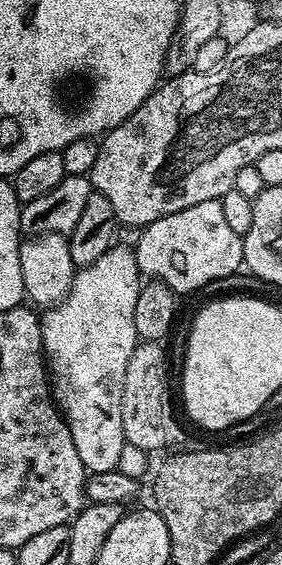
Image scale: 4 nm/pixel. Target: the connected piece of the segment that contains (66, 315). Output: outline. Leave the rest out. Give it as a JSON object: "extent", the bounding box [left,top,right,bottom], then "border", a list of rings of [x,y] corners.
{"extent":[39,246,141,474],"border":[[[112,246],[108,252],[101,254],[101,258],[97,258],[97,262],[78,269],[71,283],[69,294],[61,303],[52,304],[50,308],[46,309],[39,321],[41,338],[43,339],[43,354],[45,363],[49,369],[49,383],[55,397],[56,405],[63,414],[64,422],[69,426],[69,434],[73,434],[73,446],[77,446],[77,454],[81,457],[81,462],[87,467],[88,473],[91,474],[116,471],[122,465],[119,463],[123,460],[123,448],[126,449],[128,447],[125,430],[121,426],[121,394],[125,386],[125,370],[129,366],[129,358],[133,358],[133,350],[136,344],[140,343],[137,330],[133,326],[133,309],[137,307],[137,298],[139,297],[141,287],[141,273],[135,261],[134,251],[130,247],[119,247]]]}

